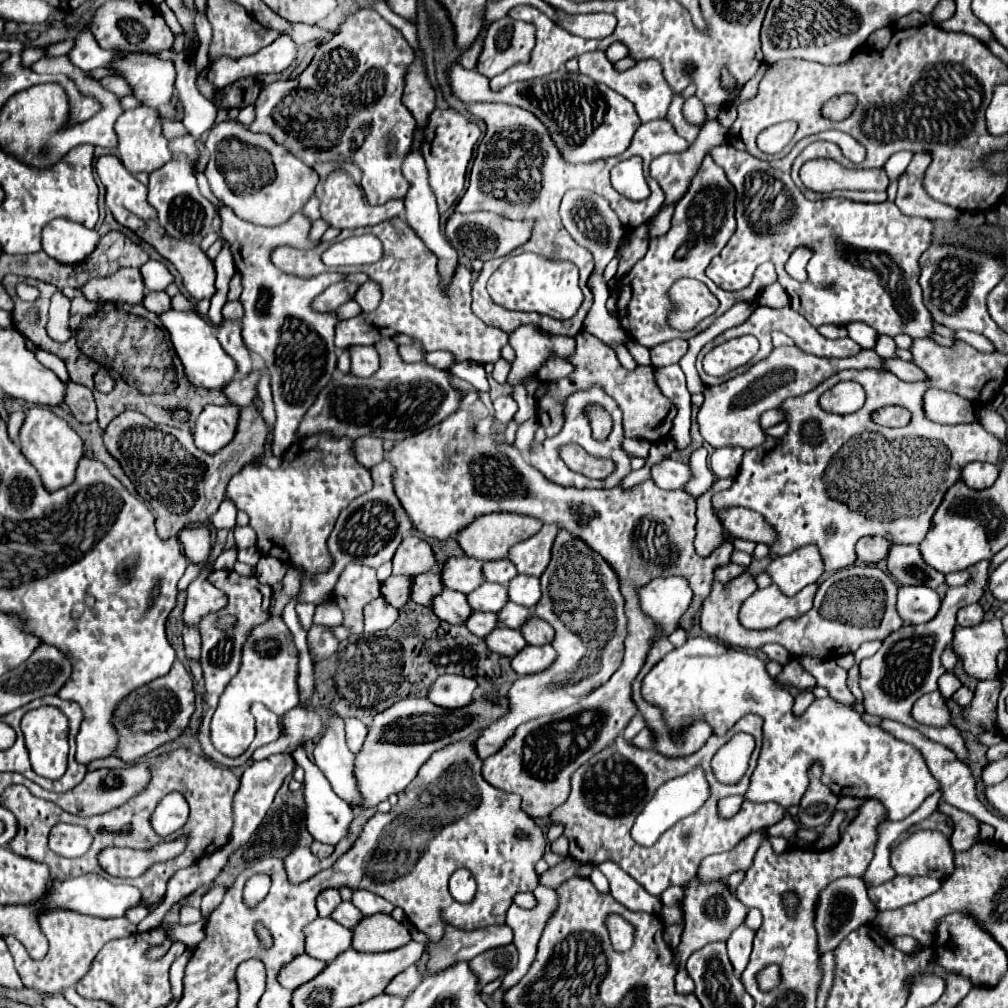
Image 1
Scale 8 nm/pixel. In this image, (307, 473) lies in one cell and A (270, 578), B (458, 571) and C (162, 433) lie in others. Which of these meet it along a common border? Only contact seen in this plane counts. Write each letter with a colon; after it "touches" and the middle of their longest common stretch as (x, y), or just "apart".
A: touches (276, 557)
B: apart
C: touches (237, 472)

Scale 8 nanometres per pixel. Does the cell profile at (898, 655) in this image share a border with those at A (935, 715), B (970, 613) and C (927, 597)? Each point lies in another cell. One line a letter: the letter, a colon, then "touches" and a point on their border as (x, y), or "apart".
A: touches (917, 720)
B: touches (962, 607)
C: touches (926, 621)

